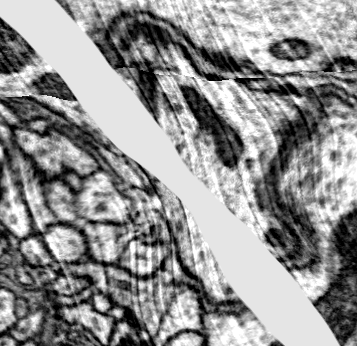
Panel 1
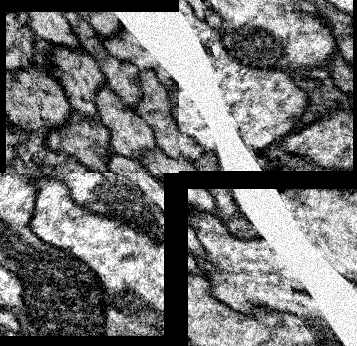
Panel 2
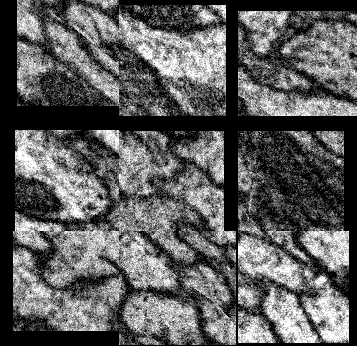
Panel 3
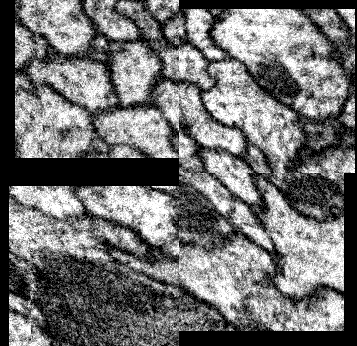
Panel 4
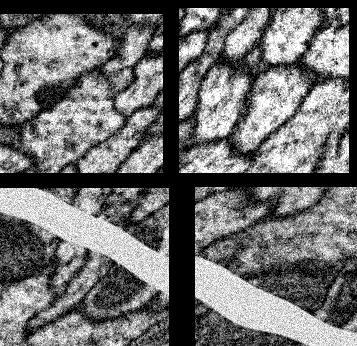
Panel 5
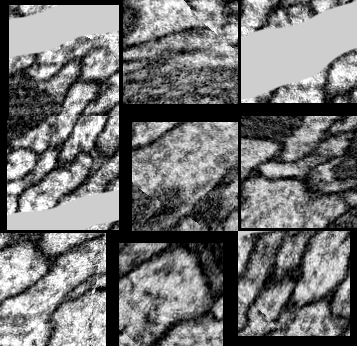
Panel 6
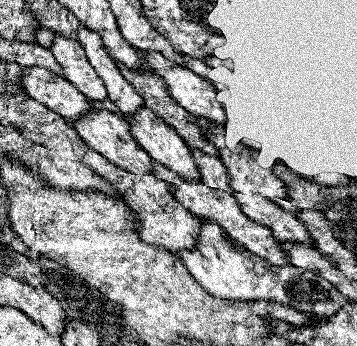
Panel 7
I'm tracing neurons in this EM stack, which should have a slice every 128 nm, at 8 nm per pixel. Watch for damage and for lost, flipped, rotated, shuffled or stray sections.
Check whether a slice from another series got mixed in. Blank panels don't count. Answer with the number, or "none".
1

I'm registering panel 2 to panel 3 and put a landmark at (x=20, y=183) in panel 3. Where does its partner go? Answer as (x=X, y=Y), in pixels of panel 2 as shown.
(x=269, y=39)

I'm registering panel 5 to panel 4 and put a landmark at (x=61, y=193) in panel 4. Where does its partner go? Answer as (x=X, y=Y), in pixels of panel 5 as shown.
(x=303, y=158)

